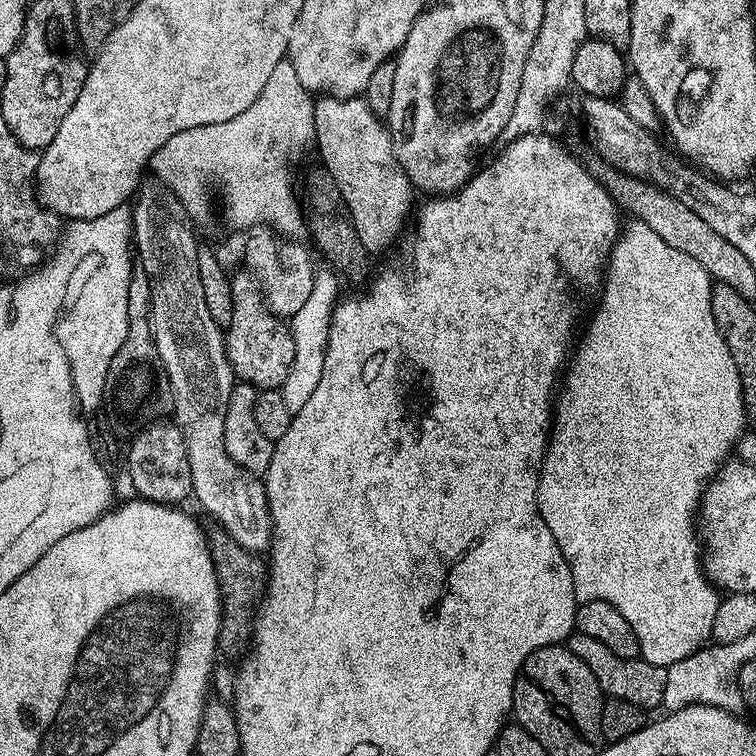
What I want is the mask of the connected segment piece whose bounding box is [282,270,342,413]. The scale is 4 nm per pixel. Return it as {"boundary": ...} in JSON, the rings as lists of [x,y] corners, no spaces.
{"boundary":[[[317,271],[314,290],[310,294],[306,306],[302,306],[302,310],[298,310],[298,314],[294,314],[290,318],[290,327],[294,338],[294,366],[282,389],[284,404],[288,407],[289,413],[302,410],[302,405],[310,399],[310,394],[314,394],[314,389],[318,386],[318,378],[322,378],[322,362],[328,345],[332,311],[342,296],[340,284],[336,281],[335,274],[337,275],[337,273],[332,272]]]}

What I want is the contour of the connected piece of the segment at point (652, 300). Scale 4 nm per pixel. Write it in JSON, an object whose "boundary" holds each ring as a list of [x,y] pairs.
{"boundary":[[[632,222],[629,228],[627,225],[621,231],[620,239],[612,248],[612,257],[608,260],[604,287],[595,309],[596,317],[589,322],[588,333],[585,334],[580,349],[577,352],[575,349],[567,365],[554,404],[552,430],[538,478],[536,505],[542,514],[542,522],[550,526],[550,534],[554,534],[558,550],[562,550],[570,566],[577,601],[610,602],[610,606],[614,606],[614,610],[618,610],[618,614],[622,614],[622,618],[630,622],[634,638],[638,638],[639,659],[663,668],[668,668],[674,662],[682,662],[682,658],[700,651],[709,643],[712,635],[714,614],[718,614],[722,596],[704,574],[702,544],[698,539],[697,528],[700,497],[703,496],[708,481],[720,471],[720,465],[732,455],[740,437],[746,432],[744,395],[738,366],[734,366],[734,358],[714,322],[713,283],[712,277],[706,270],[702,270],[702,266],[698,266],[698,262],[694,262],[694,258],[690,258],[690,254],[682,254],[682,250],[674,250],[674,246],[662,242],[662,238],[658,238],[658,234],[650,230],[650,226]]]}

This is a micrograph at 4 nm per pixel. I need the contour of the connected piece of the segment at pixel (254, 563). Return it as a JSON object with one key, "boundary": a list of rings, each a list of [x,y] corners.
{"boundary":[[[219,526],[207,529],[208,549],[214,562],[216,577],[220,580],[220,630],[226,641],[236,639],[247,641],[256,605],[264,597],[266,564],[257,553],[238,546],[230,534]]]}

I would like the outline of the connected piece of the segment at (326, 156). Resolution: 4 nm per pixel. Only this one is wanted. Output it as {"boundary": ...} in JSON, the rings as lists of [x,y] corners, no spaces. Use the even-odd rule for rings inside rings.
{"boundary":[[[324,94],[315,101],[314,106],[314,141],[315,151],[320,151],[319,163],[324,171],[334,178],[346,206],[350,210],[350,218],[362,246],[369,254],[384,252],[400,236],[404,223],[409,223],[414,189],[408,175],[402,170],[398,158],[392,149],[392,133],[388,131],[385,121],[375,116],[370,106],[362,98],[345,98]]]}

